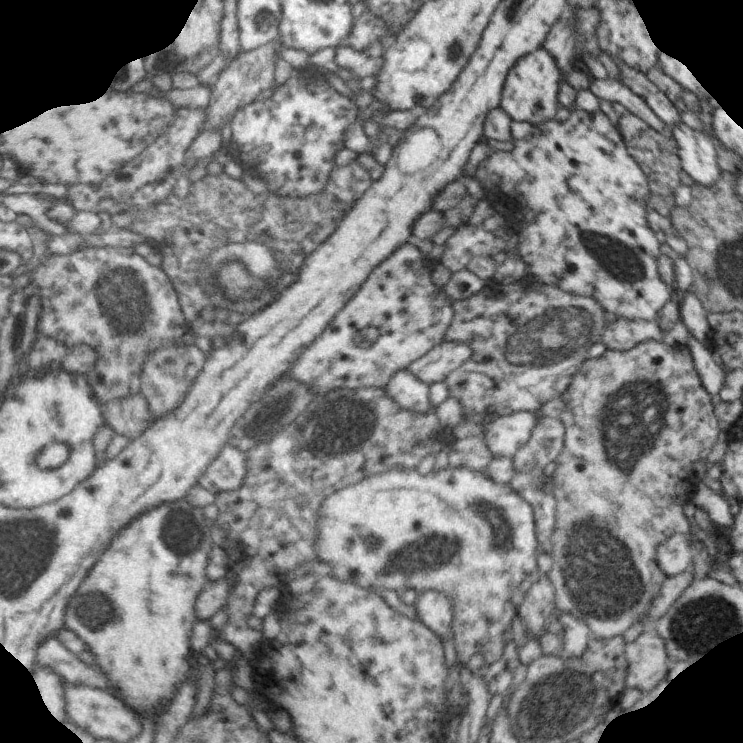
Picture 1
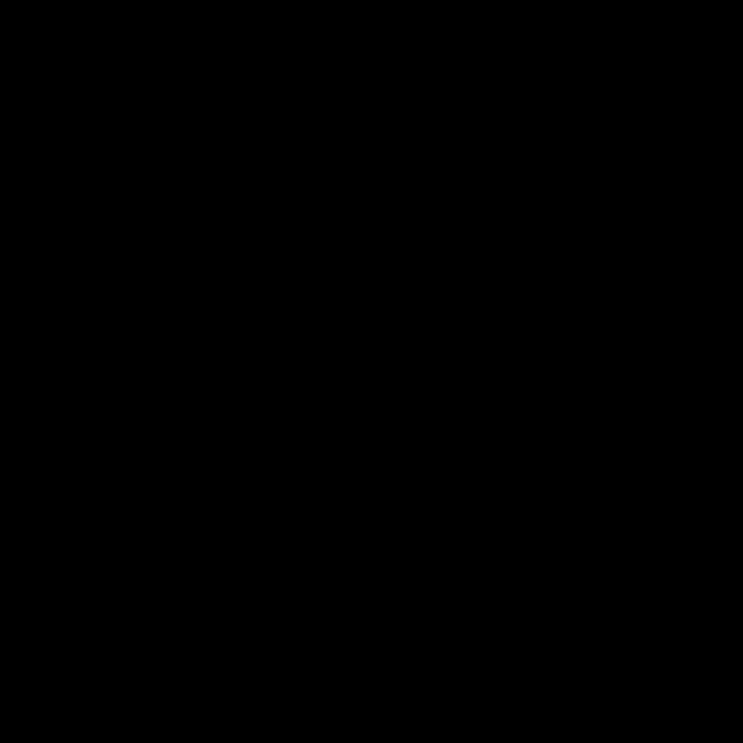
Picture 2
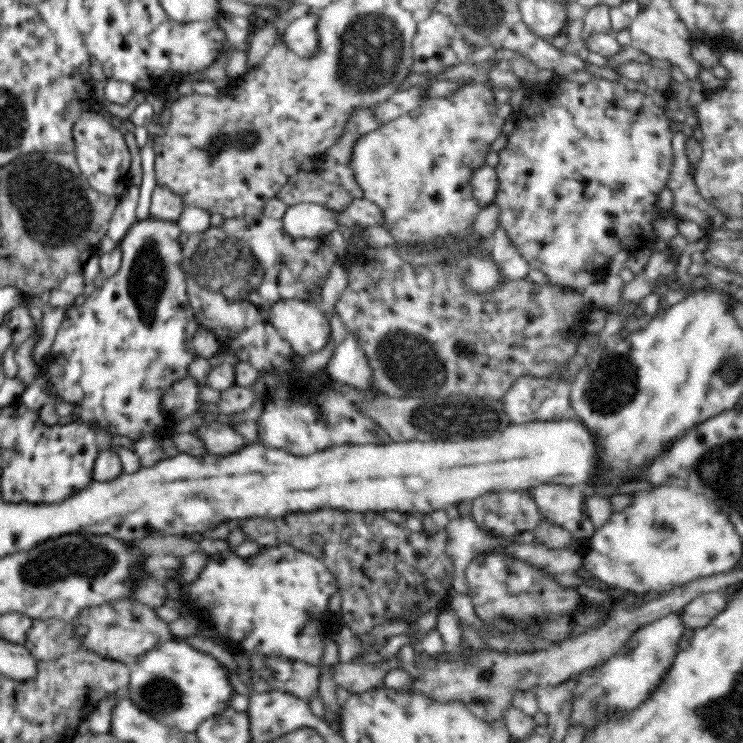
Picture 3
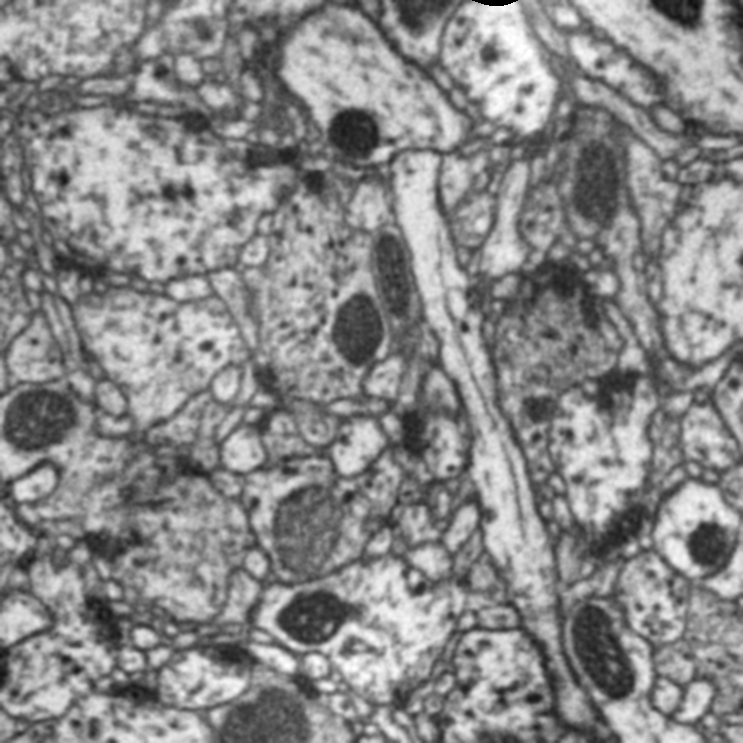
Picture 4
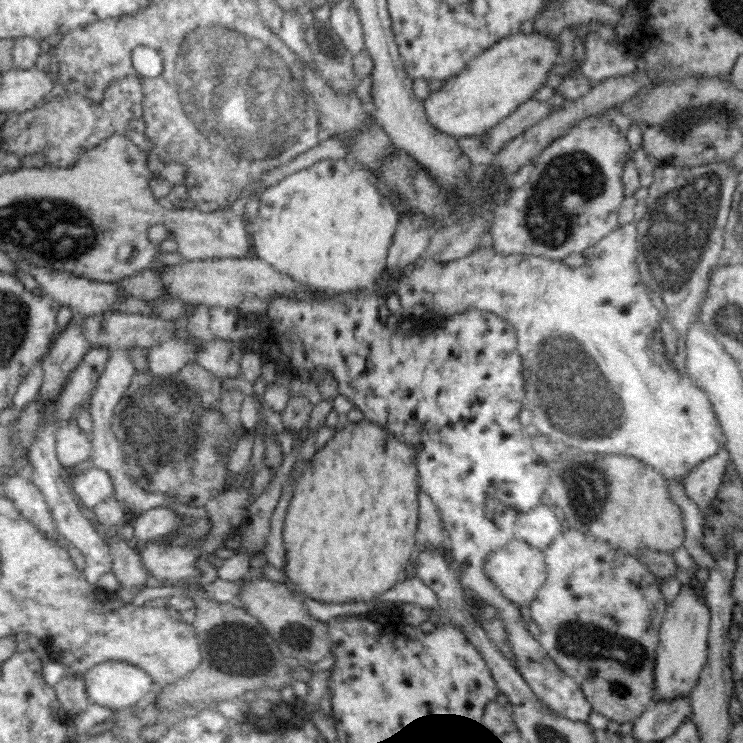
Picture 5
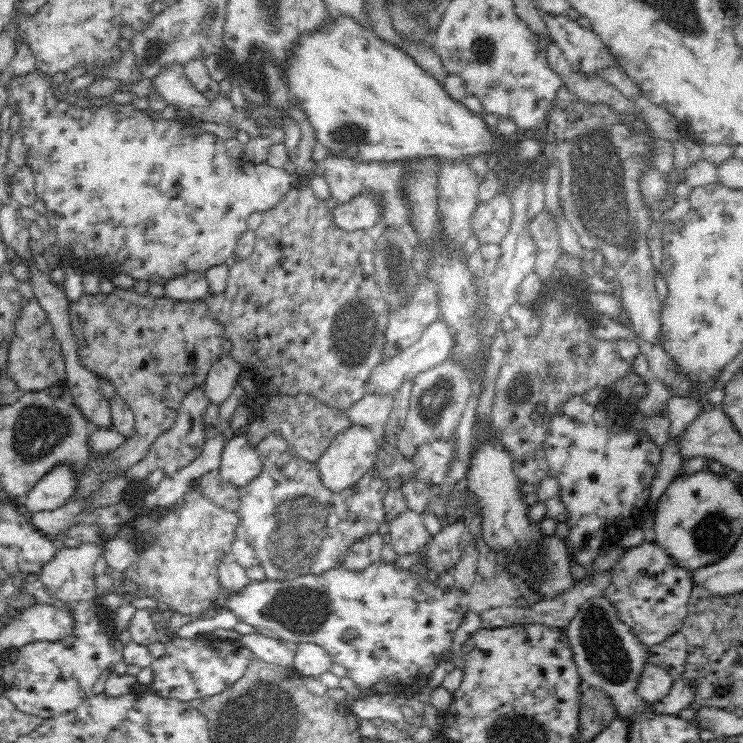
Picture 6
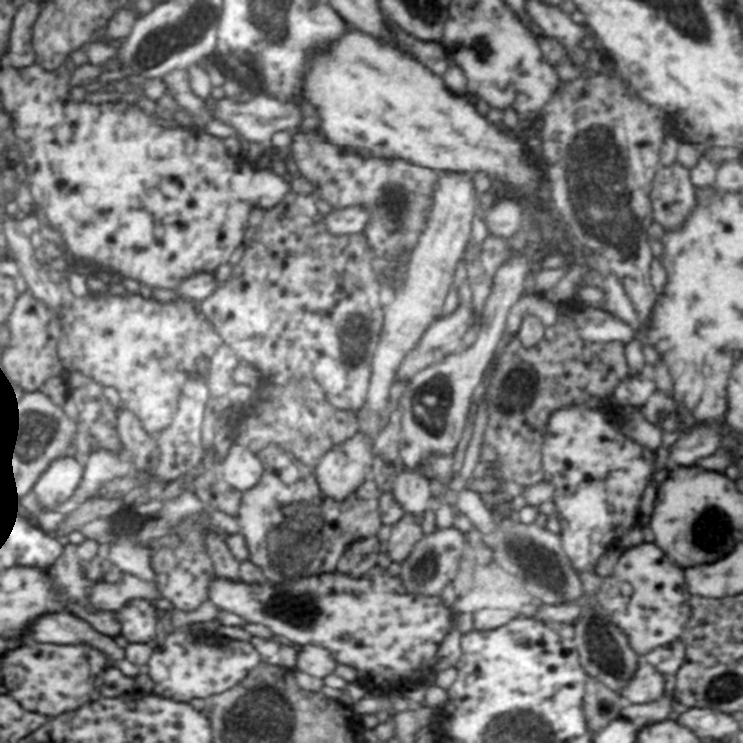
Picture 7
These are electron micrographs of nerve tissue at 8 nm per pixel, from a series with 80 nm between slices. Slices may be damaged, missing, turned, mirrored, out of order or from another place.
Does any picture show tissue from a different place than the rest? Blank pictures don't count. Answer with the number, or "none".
5

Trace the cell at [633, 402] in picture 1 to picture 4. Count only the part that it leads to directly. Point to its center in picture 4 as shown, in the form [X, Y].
[172, 542]

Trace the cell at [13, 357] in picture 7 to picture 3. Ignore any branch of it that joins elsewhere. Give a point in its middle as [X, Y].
[436, 47]

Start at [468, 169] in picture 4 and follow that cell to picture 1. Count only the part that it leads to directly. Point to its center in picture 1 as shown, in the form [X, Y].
[129, 416]

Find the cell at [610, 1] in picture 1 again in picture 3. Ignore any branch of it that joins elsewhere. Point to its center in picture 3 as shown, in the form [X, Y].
[43, 464]

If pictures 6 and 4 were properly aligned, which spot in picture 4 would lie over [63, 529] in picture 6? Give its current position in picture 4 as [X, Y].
[53, 520]

